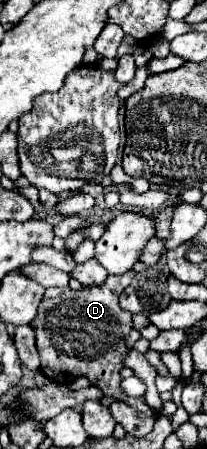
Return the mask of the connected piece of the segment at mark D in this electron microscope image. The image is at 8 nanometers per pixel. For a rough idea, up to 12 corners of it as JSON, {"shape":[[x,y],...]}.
{"shape":[[134,271],[46,289],[32,327],[48,379],[120,399]]}

